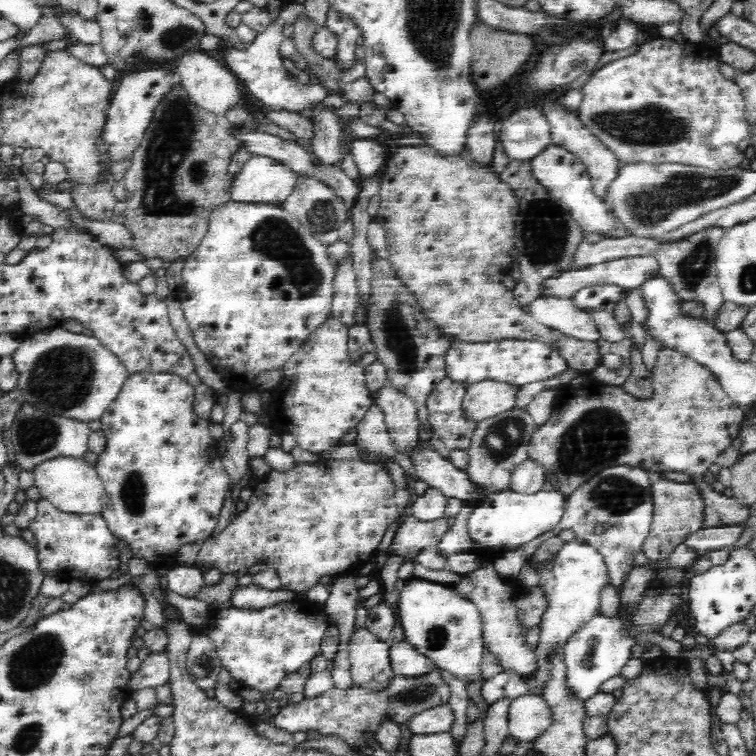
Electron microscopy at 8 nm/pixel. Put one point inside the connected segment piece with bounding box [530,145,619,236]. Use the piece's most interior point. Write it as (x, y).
(564, 176)

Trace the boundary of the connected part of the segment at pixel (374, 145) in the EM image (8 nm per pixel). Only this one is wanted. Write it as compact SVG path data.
M373 138L354 140L352 154L359 170L360 179L374 176L389 159L389 152Z

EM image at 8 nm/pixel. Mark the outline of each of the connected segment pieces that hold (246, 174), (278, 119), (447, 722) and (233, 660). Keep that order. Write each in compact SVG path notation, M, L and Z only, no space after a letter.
M251 156L230 182L230 200L280 205L294 190L298 175L276 160Z
M268 110L266 117L276 124L276 126L286 128L286 130L289 130L296 136L293 141L306 150L306 153L311 157L311 162L313 162L314 167L324 165L324 163L320 163L320 159L318 159L316 153L312 151L312 144L314 144L314 125L308 117L302 117L298 113L284 110Z
M448 703L438 704L415 714L408 721L407 727L413 734L436 734L450 730L454 719L452 707Z
M294 600L260 610L230 607L220 609L214 624L204 628L204 636L214 643L223 668L235 681L255 691L273 693L282 678L300 670L321 653L321 643L330 622L320 605Z

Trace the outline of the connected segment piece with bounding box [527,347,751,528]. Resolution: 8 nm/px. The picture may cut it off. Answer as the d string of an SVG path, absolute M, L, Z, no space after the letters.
M664 347L652 369L652 396L636 398L620 385L607 385L590 375L578 387L567 386L557 390L556 408L540 428L535 429L528 445L529 458L543 466L553 490L565 494L577 490L586 480L609 466L628 465L647 470L653 477L660 472L686 472L695 476L695 486L704 504L703 528L718 528L745 524L751 514L749 508L738 505L727 493L715 492L704 482L704 474L734 438L738 438L745 414L723 391L718 379L705 366L672 348Z

